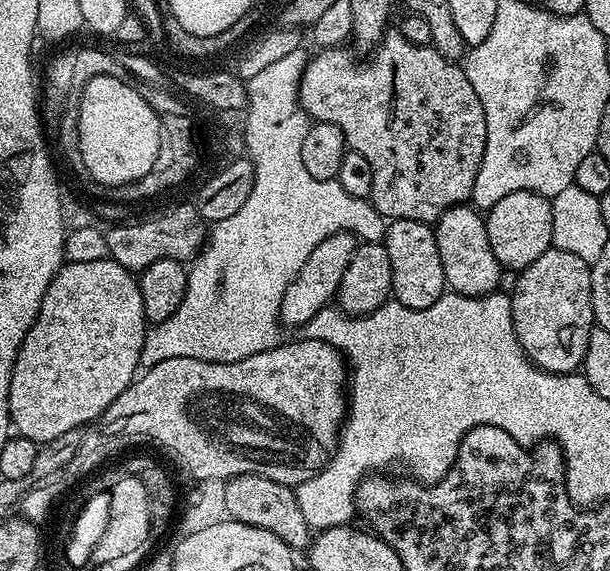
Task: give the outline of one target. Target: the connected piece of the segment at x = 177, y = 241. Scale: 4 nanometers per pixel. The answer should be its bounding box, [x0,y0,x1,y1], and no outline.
[106,204,205,272]

